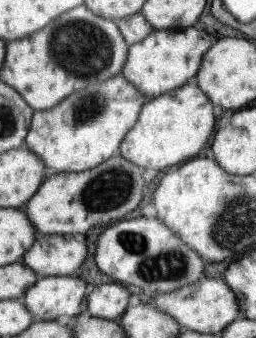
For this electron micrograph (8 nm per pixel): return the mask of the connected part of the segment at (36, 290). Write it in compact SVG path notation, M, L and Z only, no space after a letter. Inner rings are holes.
M71 276L39 278L22 300L38 321L55 320L59 316L67 320L87 308L87 284Z

